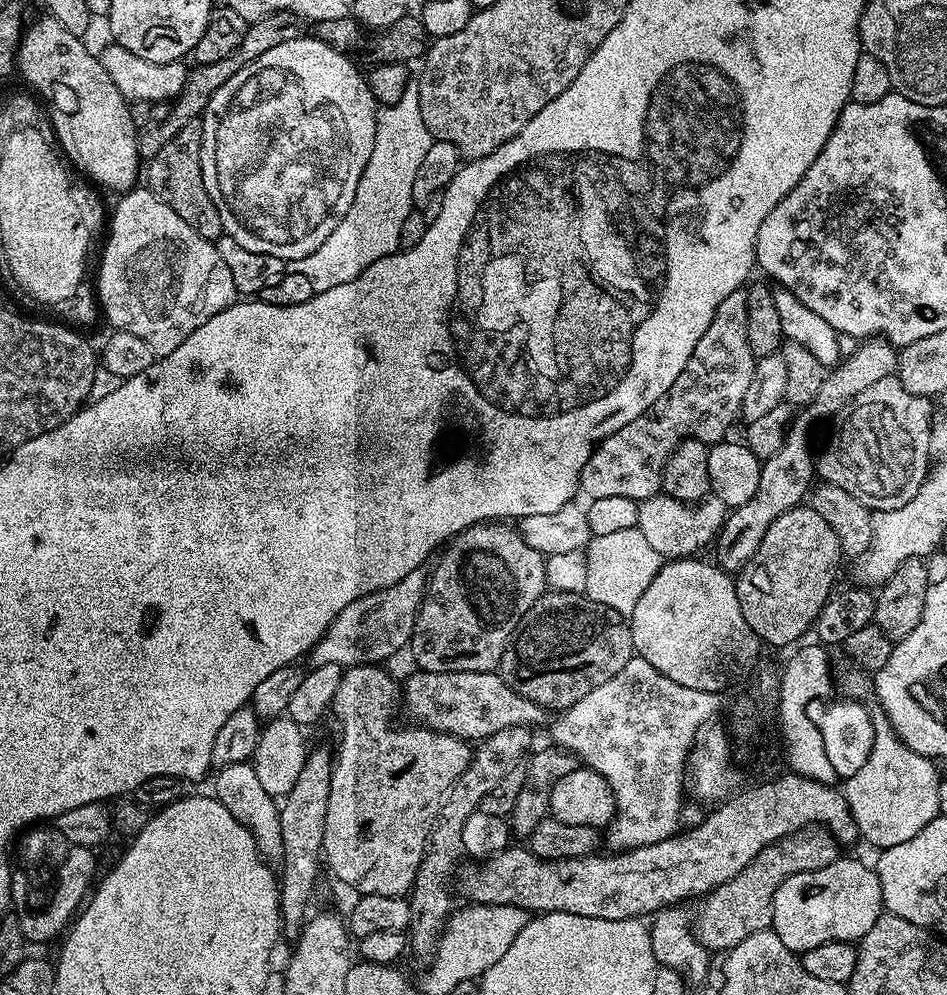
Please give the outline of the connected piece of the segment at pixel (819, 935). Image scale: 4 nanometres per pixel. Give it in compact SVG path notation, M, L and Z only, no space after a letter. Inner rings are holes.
M841 858L830 866L822 866L822 870L794 874L778 886L771 929L782 938L782 946L802 954L822 946L822 942L859 942L884 911L882 886L875 871L860 860Z

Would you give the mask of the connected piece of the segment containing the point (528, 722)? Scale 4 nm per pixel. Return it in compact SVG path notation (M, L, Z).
M413 671L413 676L402 684L402 708L409 712L417 725L445 732L460 740L479 742L498 730L532 728L546 716L530 698L522 698L500 677L499 671L490 672L425 672Z

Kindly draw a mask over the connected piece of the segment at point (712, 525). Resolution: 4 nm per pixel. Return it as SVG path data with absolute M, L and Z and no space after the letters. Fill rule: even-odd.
M667 494L651 496L649 500L639 501L637 530L656 550L660 556L668 560L692 558L697 555L699 548L704 548L713 543L720 535L720 528L724 519L728 517L729 507L724 505L721 498L708 494L696 503L685 503L676 500Z

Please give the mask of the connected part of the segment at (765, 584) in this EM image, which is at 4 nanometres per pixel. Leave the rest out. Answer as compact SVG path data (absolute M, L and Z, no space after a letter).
M797 506L774 518L770 530L766 530L766 538L762 538L762 546L754 550L754 558L750 558L750 562L746 562L744 569L735 577L738 606L742 606L742 618L746 618L746 626L750 626L750 630L754 630L754 634L758 634L765 645L773 644L776 648L803 641L803 636L807 632L809 635L822 606L837 587L836 567L840 560L842 553L838 534L830 530L826 518L822 518L818 510L810 506Z

